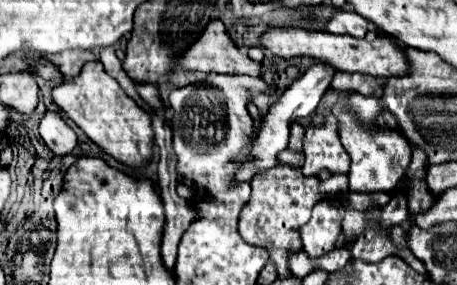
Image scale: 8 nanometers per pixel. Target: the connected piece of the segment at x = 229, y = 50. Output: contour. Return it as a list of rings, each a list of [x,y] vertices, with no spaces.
[[[221,19],[207,23],[203,33],[175,57],[175,63],[183,69],[193,71],[215,71],[229,75],[261,75],[259,63],[251,61],[247,53],[237,49],[233,39],[227,35]]]

